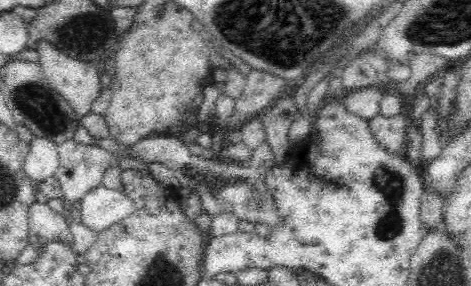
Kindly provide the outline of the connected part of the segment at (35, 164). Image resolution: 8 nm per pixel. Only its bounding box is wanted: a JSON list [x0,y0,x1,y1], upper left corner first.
[23,137,59,181]

